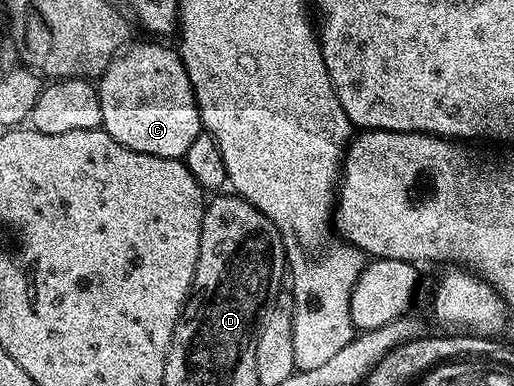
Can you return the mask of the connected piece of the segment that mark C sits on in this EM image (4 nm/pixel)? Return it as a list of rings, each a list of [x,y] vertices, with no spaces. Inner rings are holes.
[[[164,43],[137,44],[126,47],[124,51],[112,60],[99,77],[97,93],[103,106],[101,127],[115,142],[127,146],[127,150],[139,150],[139,154],[155,154],[159,158],[182,159],[191,142],[202,135],[201,107],[191,86],[191,78],[187,78],[187,70],[181,61],[180,51],[176,47],[164,48]]]

